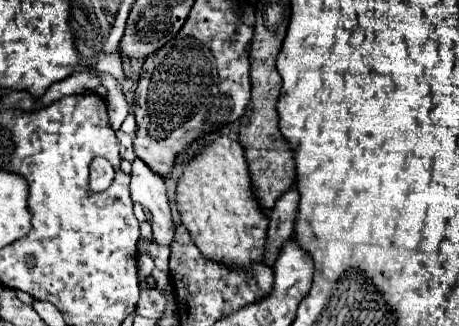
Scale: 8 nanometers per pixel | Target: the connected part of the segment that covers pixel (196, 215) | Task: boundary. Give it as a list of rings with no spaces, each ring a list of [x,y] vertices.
[[[216,137],[184,165],[176,185],[176,207],[182,225],[190,231],[204,257],[234,267],[248,267],[264,259],[268,219],[252,197],[246,157],[238,141]]]

